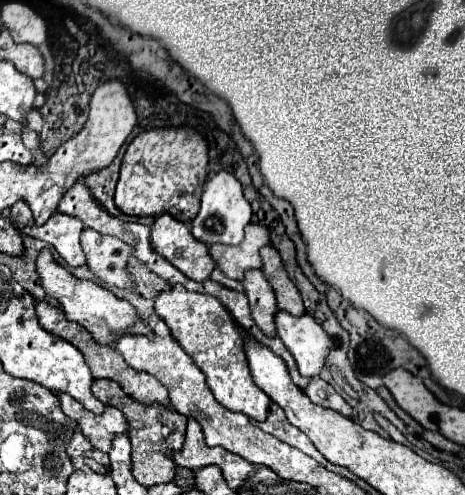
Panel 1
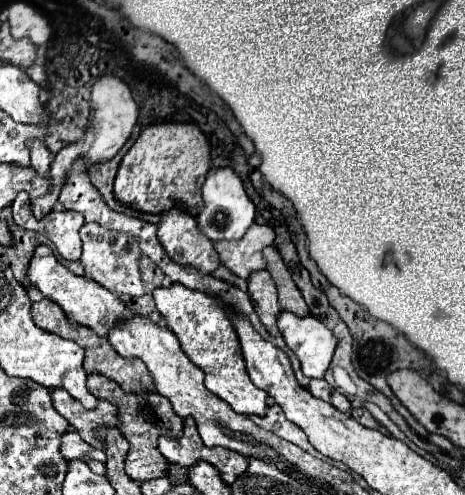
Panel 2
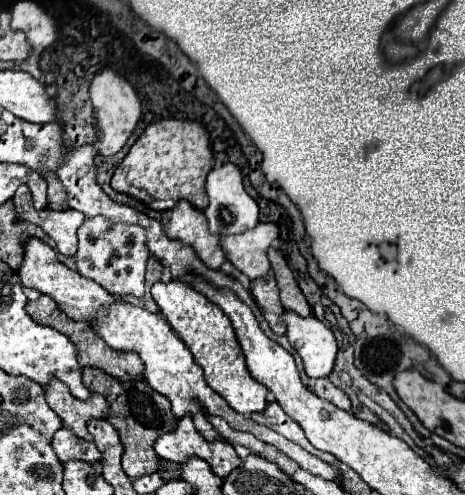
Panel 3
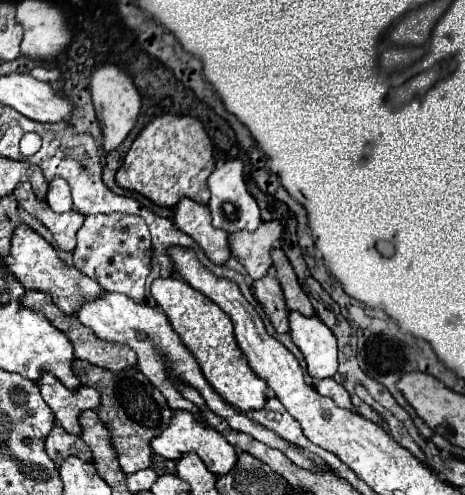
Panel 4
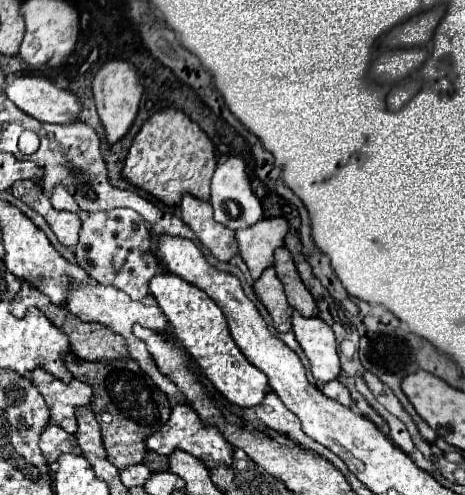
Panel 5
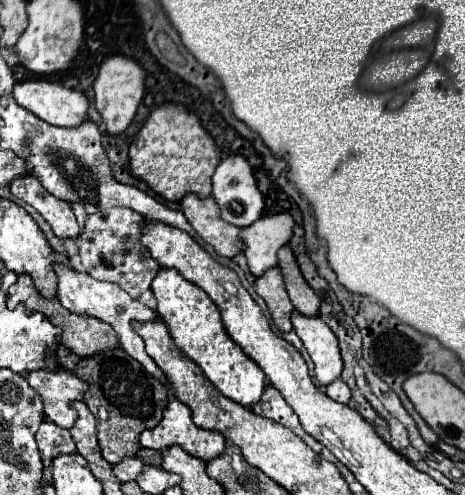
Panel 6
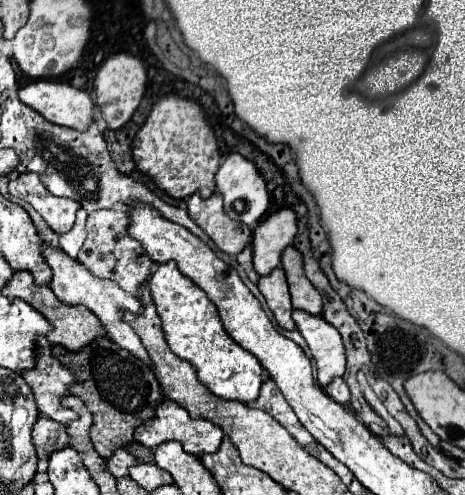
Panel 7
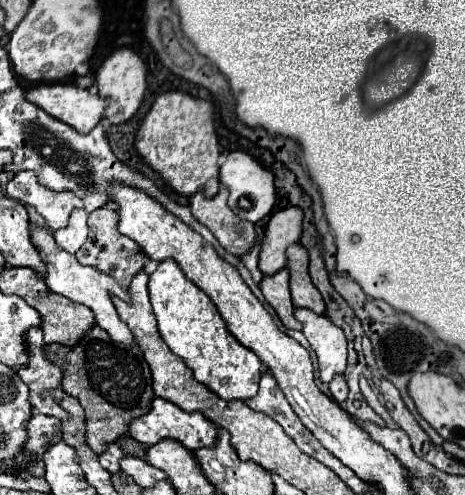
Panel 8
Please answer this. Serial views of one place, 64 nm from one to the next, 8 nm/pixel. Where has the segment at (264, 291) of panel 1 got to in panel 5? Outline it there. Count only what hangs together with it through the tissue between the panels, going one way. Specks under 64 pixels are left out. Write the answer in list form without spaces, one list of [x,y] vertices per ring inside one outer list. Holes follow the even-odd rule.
[[[266,268],[262,276],[254,282],[254,292],[262,300],[262,304],[268,308],[274,328],[278,332],[288,332],[290,330],[290,316],[294,308],[290,308],[282,282],[278,280],[274,268]]]

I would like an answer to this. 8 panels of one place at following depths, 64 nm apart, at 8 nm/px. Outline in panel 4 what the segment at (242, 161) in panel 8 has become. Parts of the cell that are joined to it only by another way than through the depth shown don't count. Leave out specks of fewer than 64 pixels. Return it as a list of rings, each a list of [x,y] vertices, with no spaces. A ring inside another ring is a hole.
[[[234,158],[226,160],[224,166],[218,166],[212,176],[208,178],[208,188],[210,188],[210,212],[212,212],[212,224],[216,228],[222,228],[226,232],[238,232],[238,230],[254,230],[262,220],[260,220],[260,208],[256,200],[250,196],[246,182],[244,182],[244,164]]]

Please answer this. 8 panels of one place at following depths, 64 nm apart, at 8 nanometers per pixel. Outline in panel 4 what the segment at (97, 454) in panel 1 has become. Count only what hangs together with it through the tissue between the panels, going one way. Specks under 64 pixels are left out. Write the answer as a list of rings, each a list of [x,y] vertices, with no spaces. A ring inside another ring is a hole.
[[[54,426],[50,430],[44,442],[44,448],[56,464],[60,464],[66,456],[78,456],[82,460],[92,460],[92,452],[88,452],[88,446],[84,446],[84,442],[78,436],[68,434],[60,426]]]

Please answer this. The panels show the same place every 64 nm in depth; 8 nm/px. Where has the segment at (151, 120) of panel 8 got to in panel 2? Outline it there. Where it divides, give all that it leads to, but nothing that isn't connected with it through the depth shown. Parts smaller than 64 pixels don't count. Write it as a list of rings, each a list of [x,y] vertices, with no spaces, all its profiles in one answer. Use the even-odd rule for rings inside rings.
[[[154,124],[138,136],[134,146],[122,158],[114,178],[114,196],[142,212],[162,214],[172,206],[182,206],[188,208],[192,216],[198,216],[204,208],[200,188],[210,168],[210,146],[196,124]]]

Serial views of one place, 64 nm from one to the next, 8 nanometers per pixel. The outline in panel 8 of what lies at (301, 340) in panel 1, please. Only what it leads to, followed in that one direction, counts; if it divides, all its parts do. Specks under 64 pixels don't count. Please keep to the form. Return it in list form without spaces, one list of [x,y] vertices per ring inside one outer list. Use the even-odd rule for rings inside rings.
[[[308,308],[296,310],[296,318],[304,324],[302,332],[318,356],[320,380],[330,382],[334,374],[346,370],[346,336],[342,328],[332,324],[328,316],[320,316]]]

